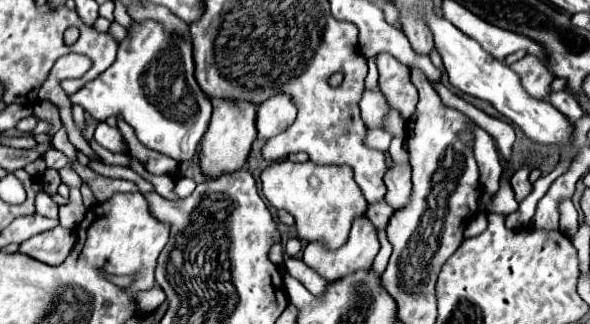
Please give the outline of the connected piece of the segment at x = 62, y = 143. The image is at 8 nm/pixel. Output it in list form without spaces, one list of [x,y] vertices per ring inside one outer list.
[[[60,128],[60,130],[56,132],[56,136],[54,136],[54,140],[52,140],[52,146],[54,146],[54,148],[58,148],[58,150],[64,150],[64,154],[66,154],[66,156],[70,156],[70,158],[76,158],[76,156],[74,156],[76,148],[70,144],[70,140],[68,140],[68,136],[66,136],[66,130],[64,130],[64,128]]]

